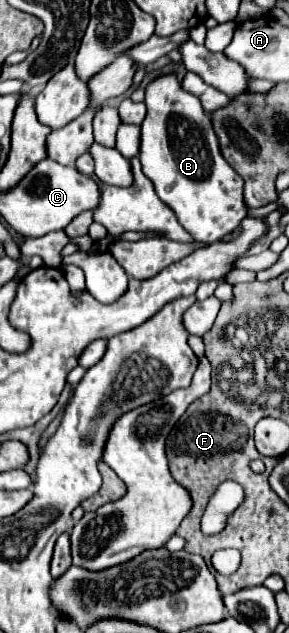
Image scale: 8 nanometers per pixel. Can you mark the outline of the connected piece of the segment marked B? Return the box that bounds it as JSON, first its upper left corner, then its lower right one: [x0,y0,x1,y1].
[140,74,246,242]

